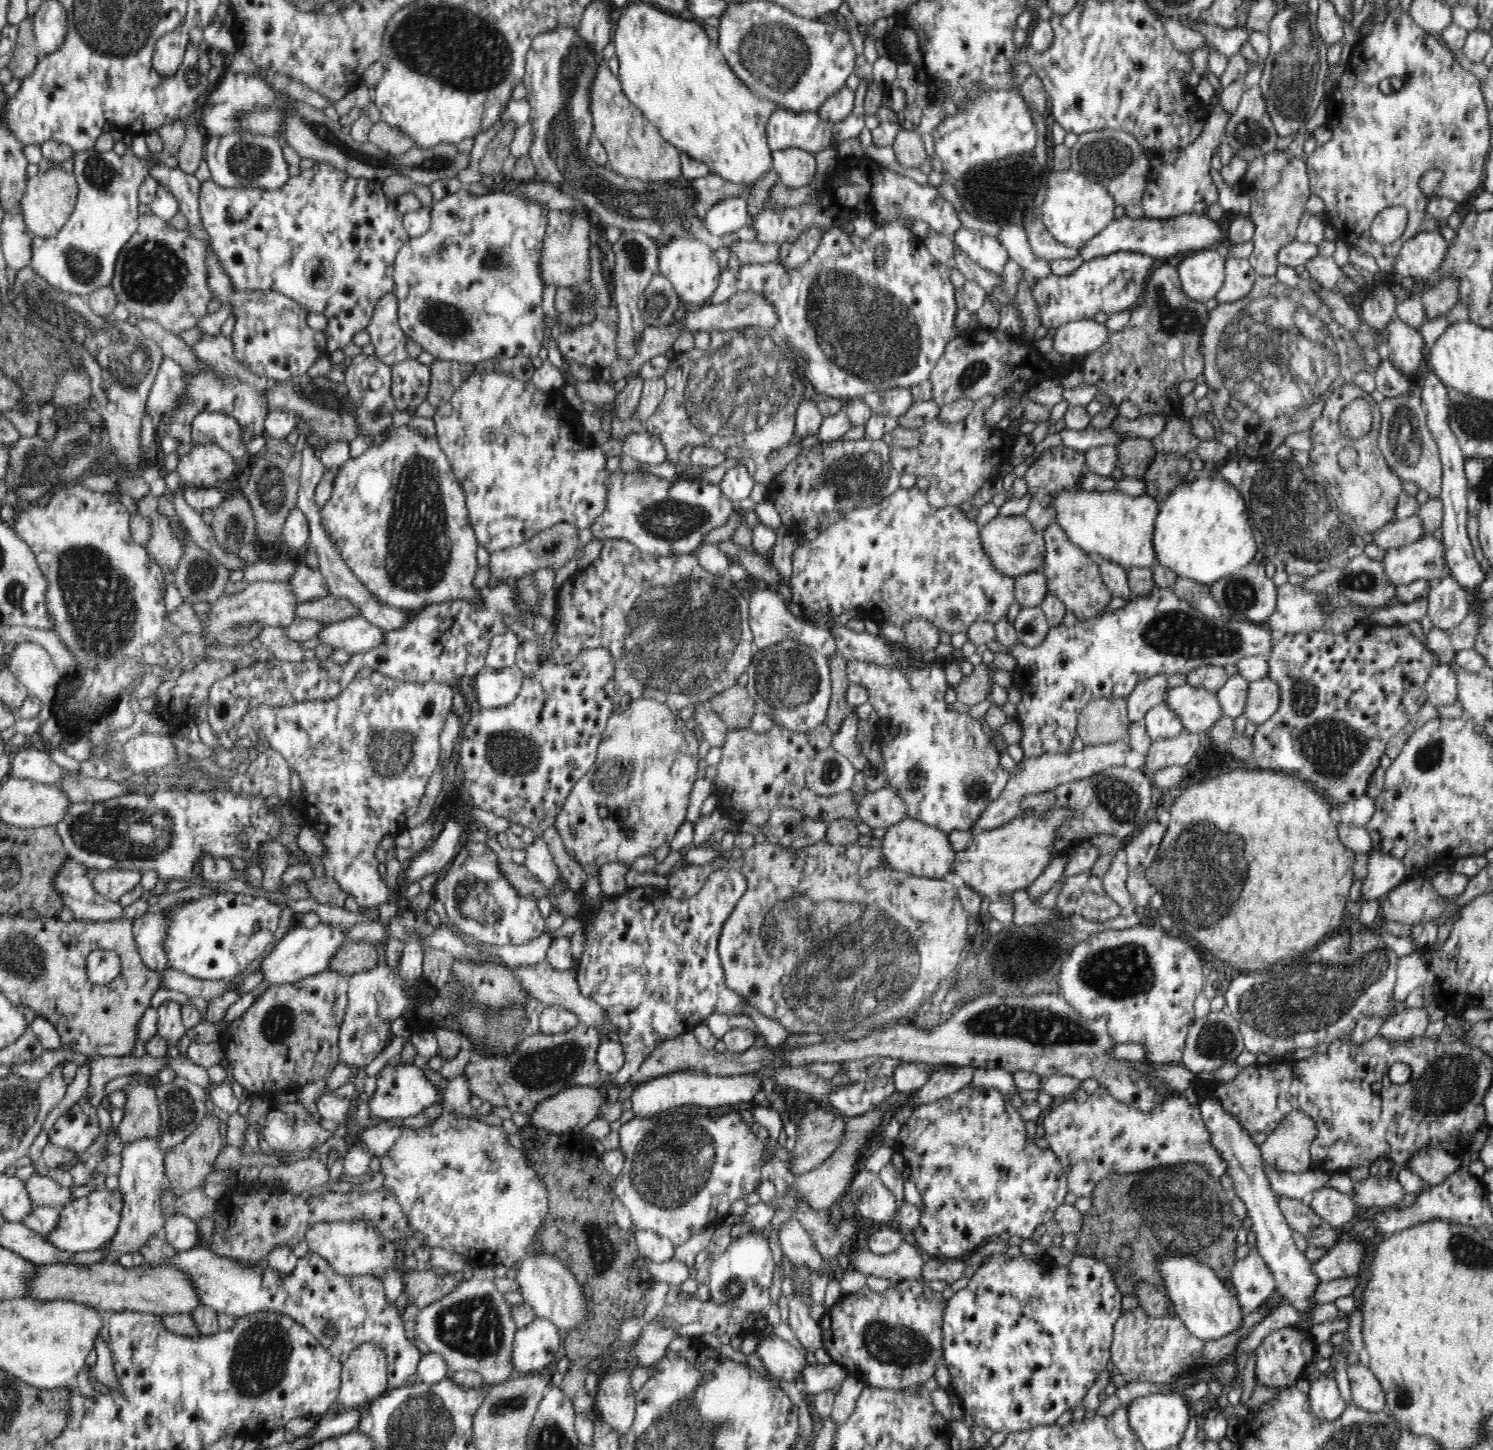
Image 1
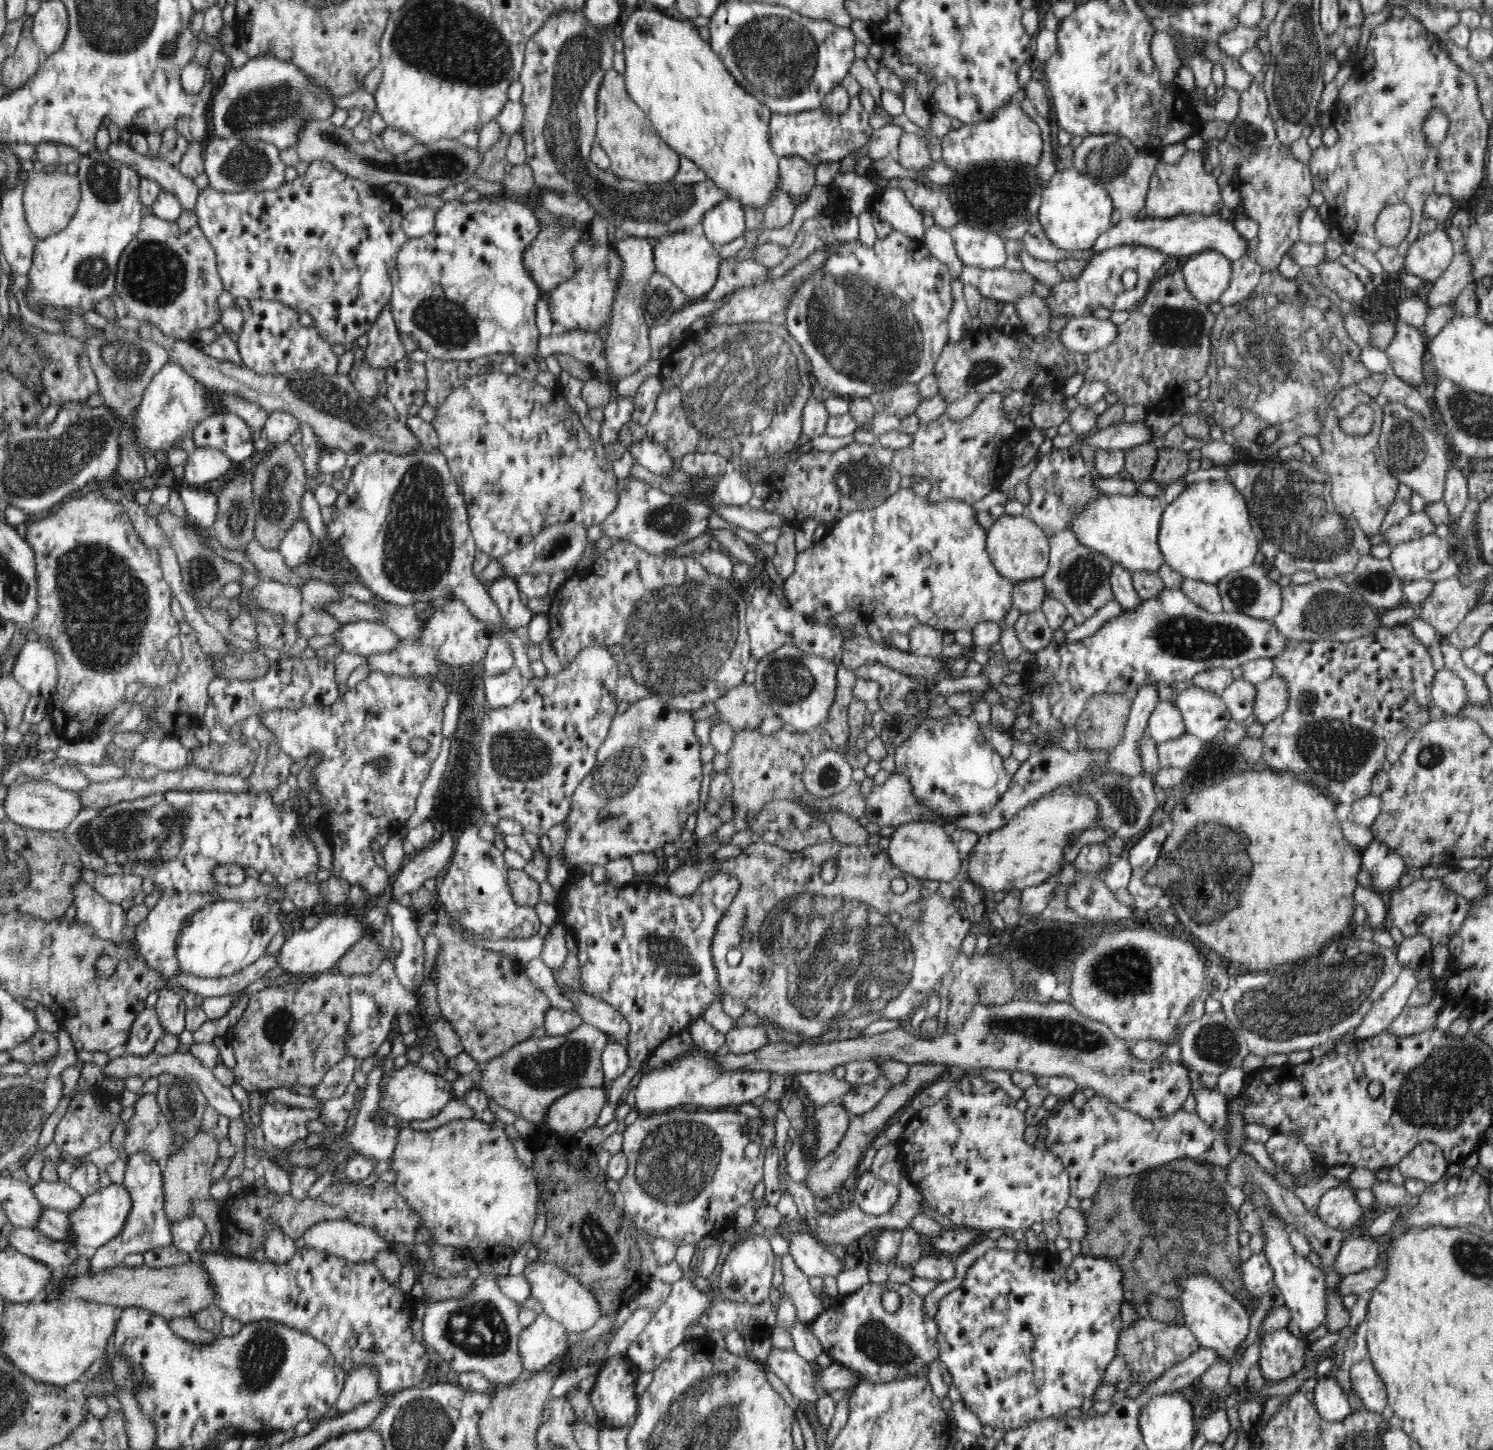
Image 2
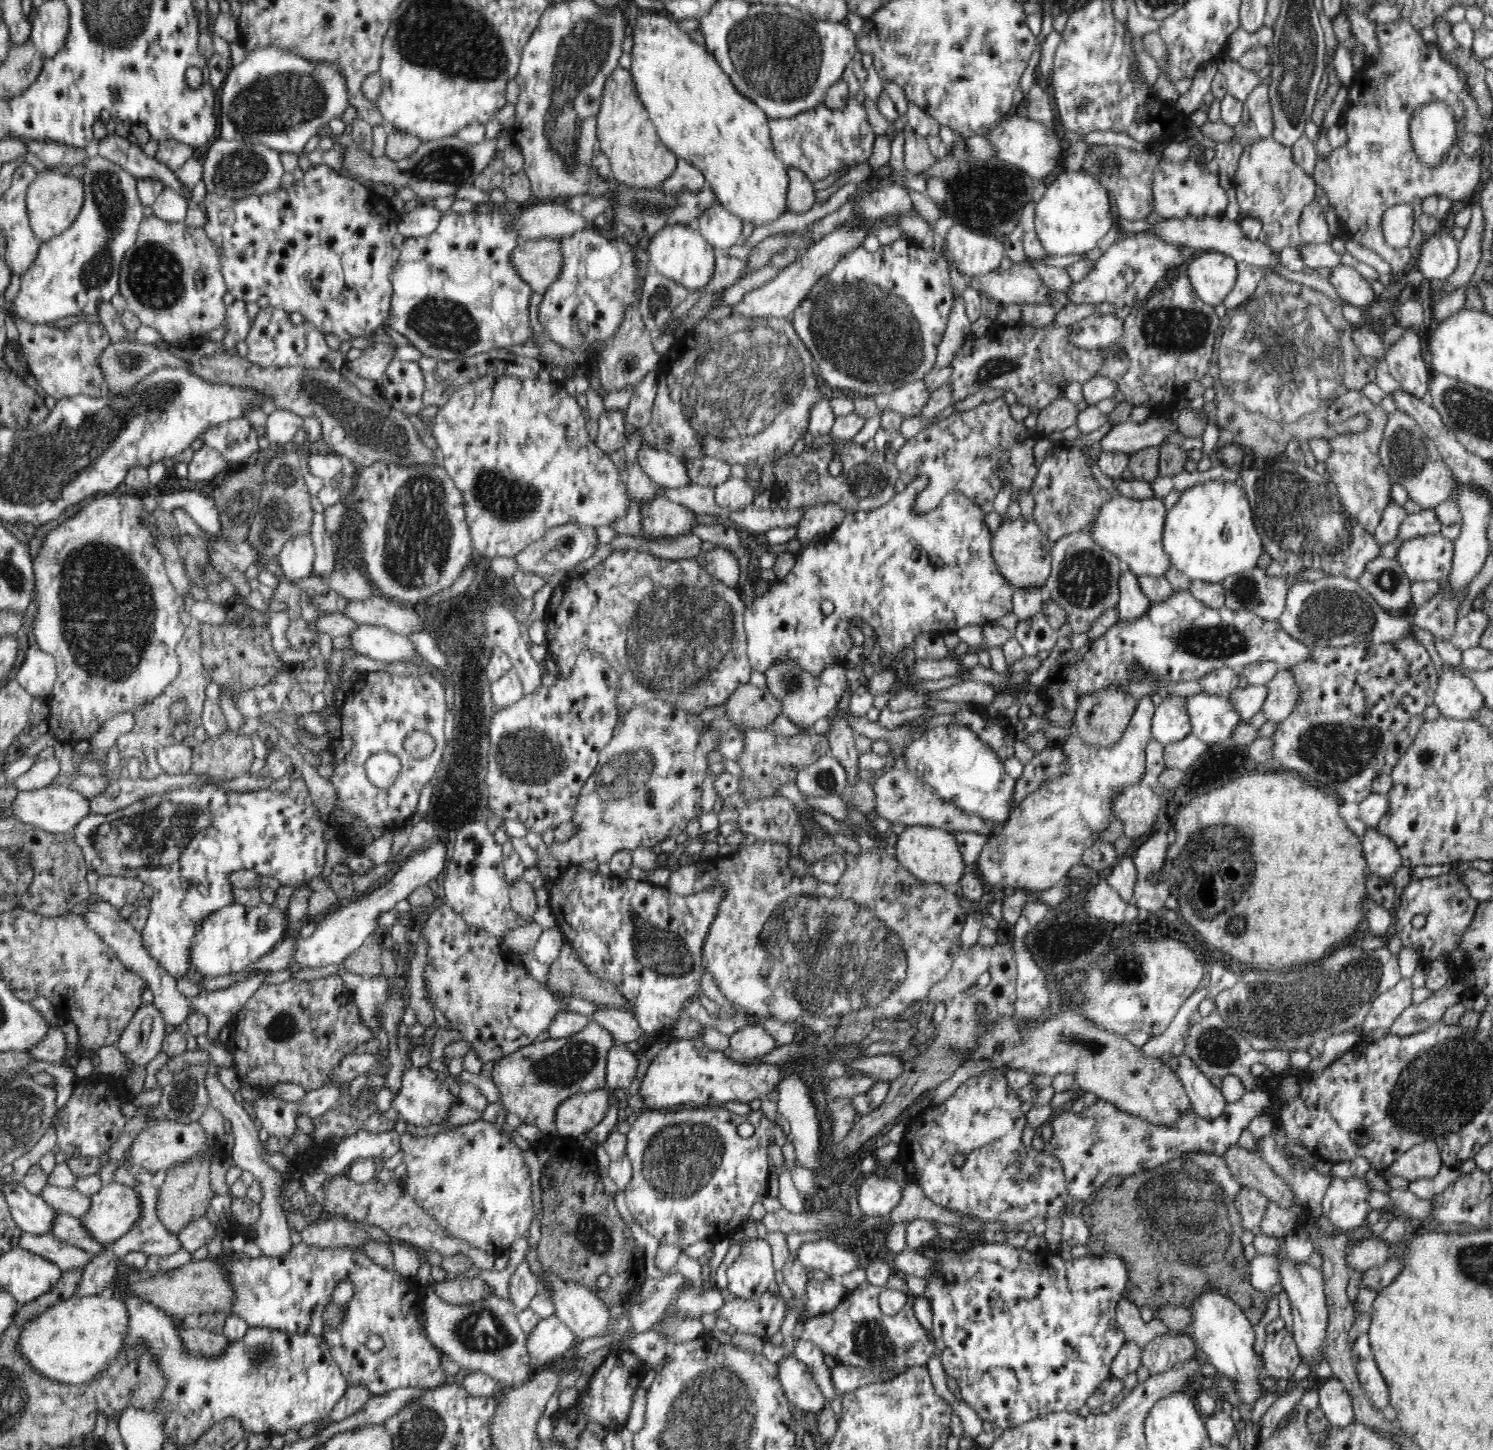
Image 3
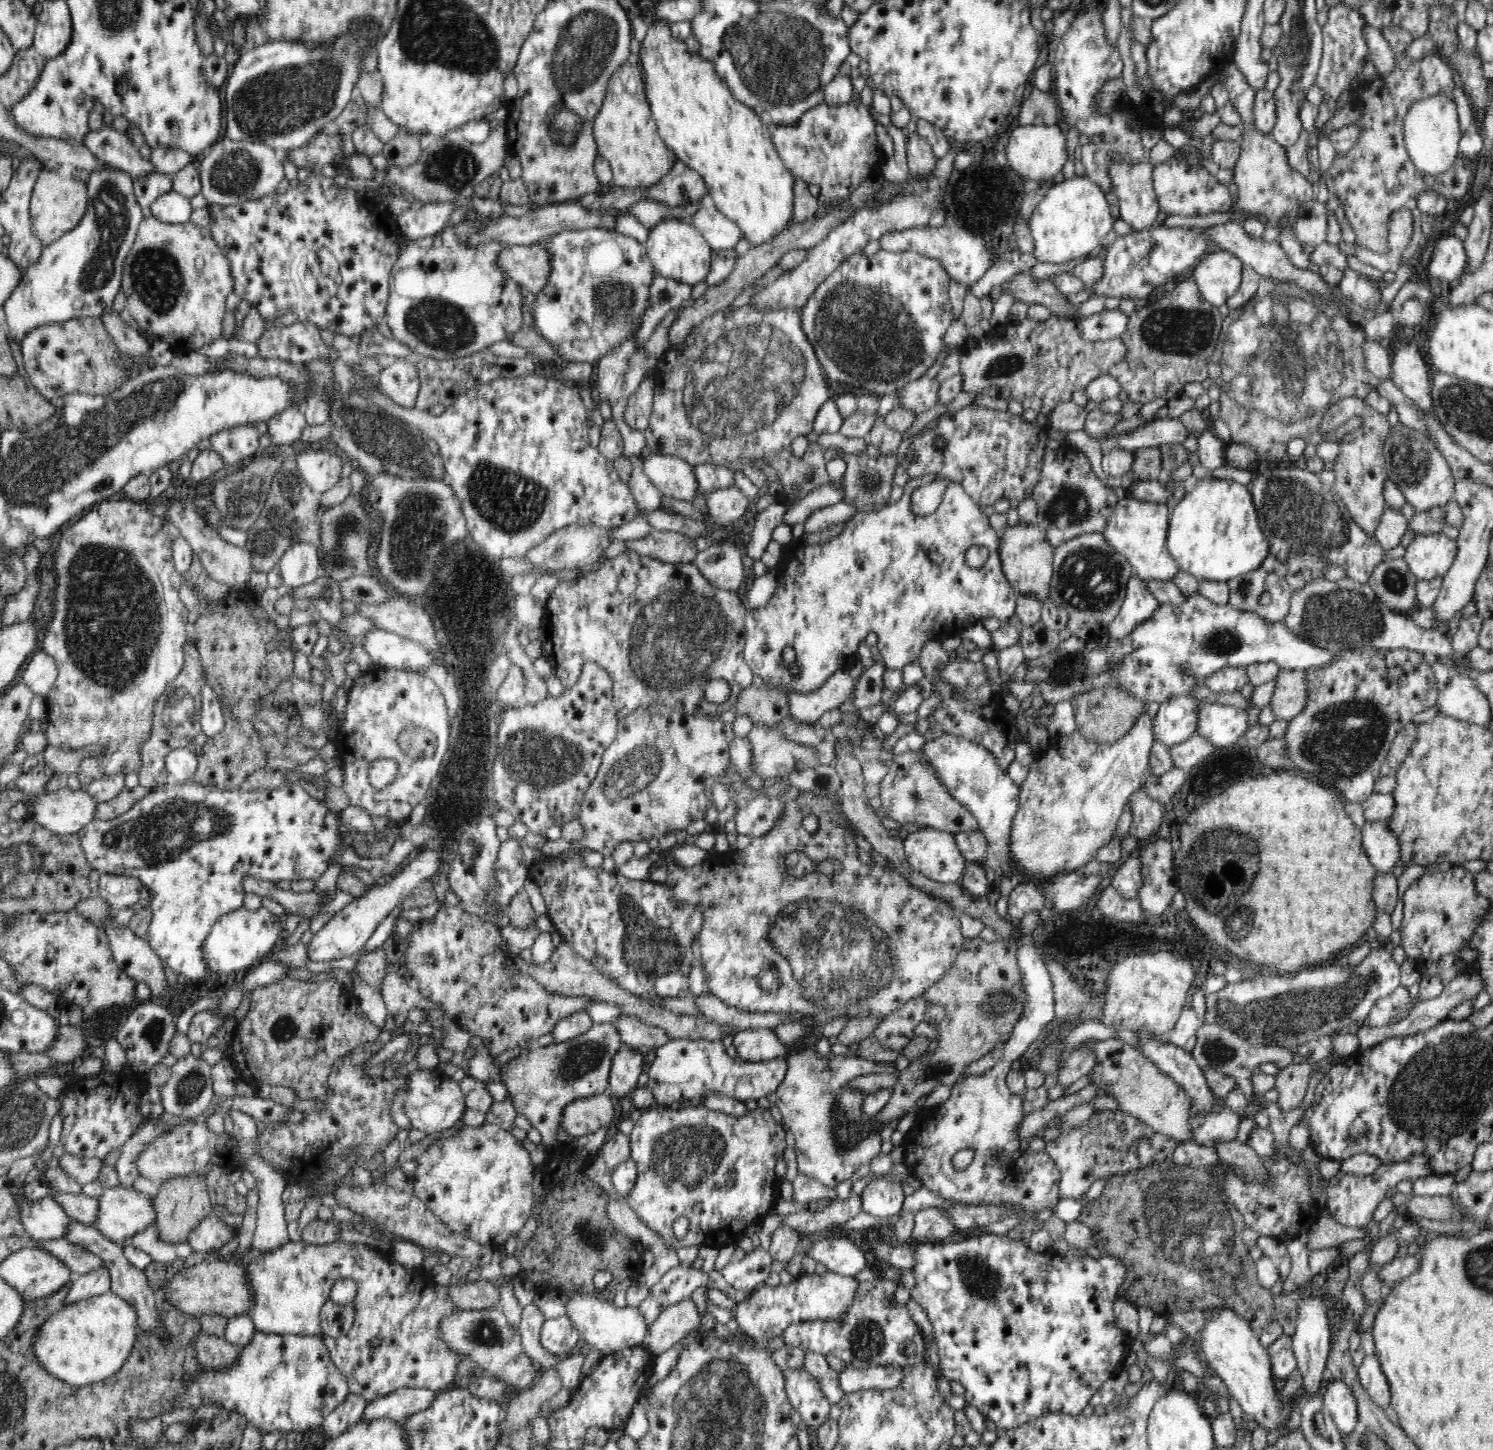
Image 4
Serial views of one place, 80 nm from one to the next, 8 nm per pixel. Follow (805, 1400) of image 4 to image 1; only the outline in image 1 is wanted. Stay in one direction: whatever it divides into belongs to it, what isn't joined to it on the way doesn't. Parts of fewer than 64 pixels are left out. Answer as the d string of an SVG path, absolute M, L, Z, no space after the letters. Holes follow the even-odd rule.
M775 1334L767 1337L762 1336L760 1339L762 1342L755 1354L765 1364L767 1370L778 1378L788 1380L788 1382L798 1382L804 1366L808 1365L806 1354Z

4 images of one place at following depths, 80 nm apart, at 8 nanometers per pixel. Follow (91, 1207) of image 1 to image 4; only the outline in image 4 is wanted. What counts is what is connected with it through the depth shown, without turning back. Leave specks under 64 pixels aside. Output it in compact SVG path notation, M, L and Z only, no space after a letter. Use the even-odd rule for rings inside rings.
M113 1187L104 1189L99 1198L99 1210L97 1224L94 1226L103 1236L113 1242L121 1244L126 1239L133 1238L140 1232L146 1231L156 1220L156 1212L153 1202L148 1200L142 1192L132 1187Z

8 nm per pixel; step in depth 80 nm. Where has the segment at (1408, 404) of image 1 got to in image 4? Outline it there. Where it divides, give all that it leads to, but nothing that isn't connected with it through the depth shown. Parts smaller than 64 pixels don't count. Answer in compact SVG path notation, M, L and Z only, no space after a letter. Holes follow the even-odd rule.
M1398 422L1389 430L1383 455L1388 478L1403 492L1406 502L1414 506L1416 514L1430 512L1435 507L1444 507L1448 501L1454 499L1456 478L1452 474L1450 463L1438 452L1428 434Z

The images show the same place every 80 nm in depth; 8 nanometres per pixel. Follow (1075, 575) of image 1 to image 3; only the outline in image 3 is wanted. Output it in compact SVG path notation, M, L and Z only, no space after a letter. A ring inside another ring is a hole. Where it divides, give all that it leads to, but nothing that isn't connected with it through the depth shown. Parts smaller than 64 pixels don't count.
M1080 531L1062 536L1051 550L1051 572L1043 588L1047 598L1066 610L1067 621L1074 634L1086 634L1108 608L1117 608L1120 598L1118 578L1125 571L1118 556L1103 549L1090 532Z

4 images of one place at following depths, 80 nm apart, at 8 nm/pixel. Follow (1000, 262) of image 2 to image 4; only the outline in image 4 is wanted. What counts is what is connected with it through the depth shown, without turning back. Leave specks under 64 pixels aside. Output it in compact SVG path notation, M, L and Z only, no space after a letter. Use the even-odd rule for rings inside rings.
M953 221L942 227L919 227L887 233L880 240L880 249L892 253L904 253L912 250L912 252L918 252L922 256L938 260L942 263L946 273L948 273L950 281L963 284L966 288L980 280L995 263L993 255L985 246L984 241L966 229L962 229Z

